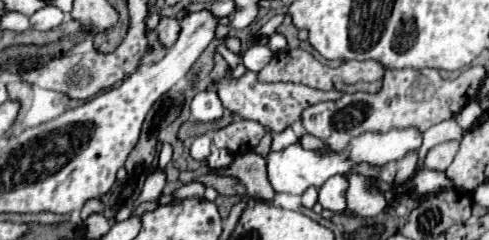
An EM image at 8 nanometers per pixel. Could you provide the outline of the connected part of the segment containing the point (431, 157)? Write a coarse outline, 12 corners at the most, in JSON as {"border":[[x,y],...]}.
{"border":[[443,142],[427,152],[425,166],[445,170],[457,154],[457,142]]}

